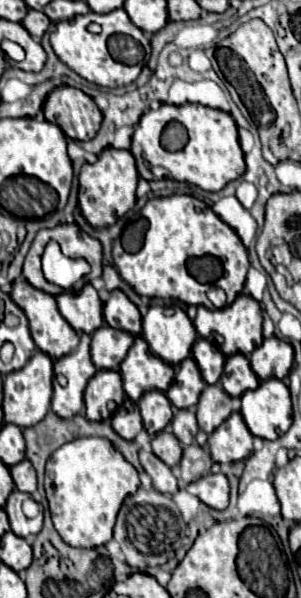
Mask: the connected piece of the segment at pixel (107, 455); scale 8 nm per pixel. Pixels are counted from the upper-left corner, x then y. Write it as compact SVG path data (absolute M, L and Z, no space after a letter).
M77 437L67 445L61 445L55 453L51 453L46 463L44 488L57 533L63 537L65 543L73 547L99 547L113 537L115 517L123 499L129 493L135 493L139 487L137 469L113 447L111 441L103 437Z

